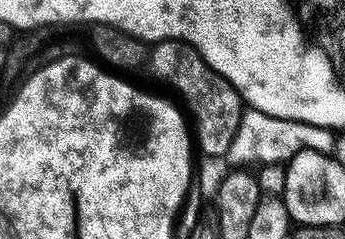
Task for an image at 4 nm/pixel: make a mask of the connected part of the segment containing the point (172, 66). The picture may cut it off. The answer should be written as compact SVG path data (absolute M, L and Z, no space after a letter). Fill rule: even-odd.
M161 40L151 49L150 66L160 80L180 91L180 96L192 107L194 140L208 156L224 158L238 133L238 126L246 105L235 86L218 74L198 54L198 50L183 40ZM196 119L196 124L195 120Z

